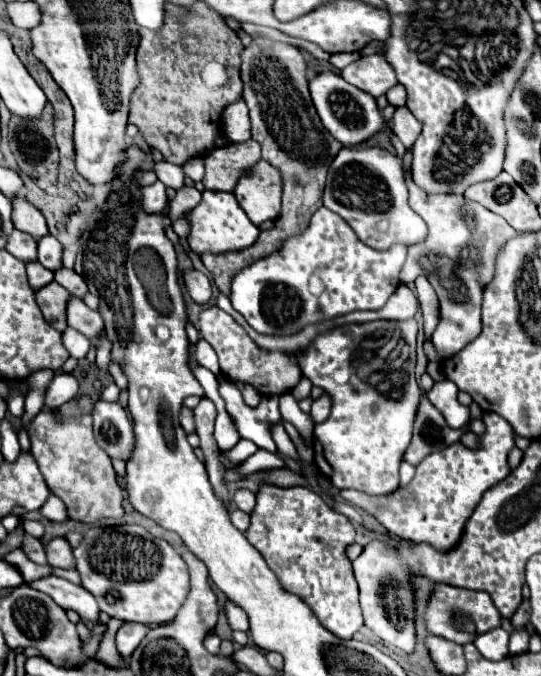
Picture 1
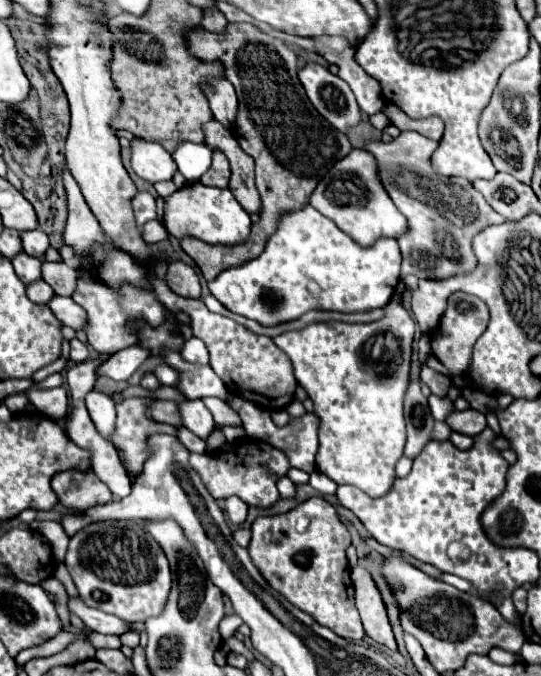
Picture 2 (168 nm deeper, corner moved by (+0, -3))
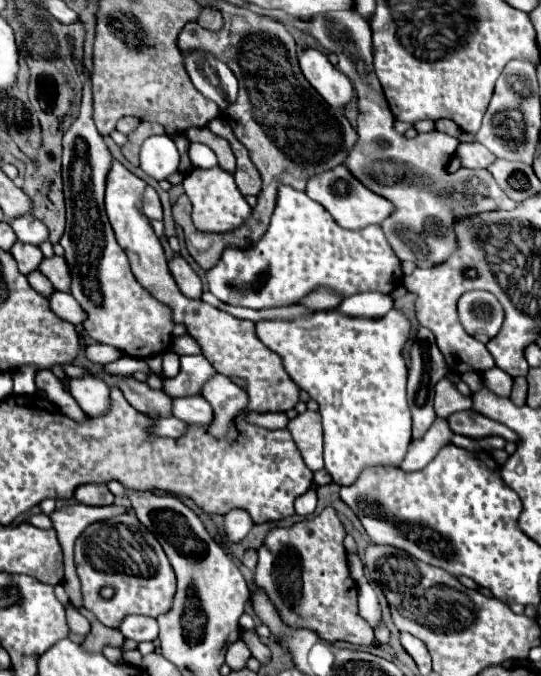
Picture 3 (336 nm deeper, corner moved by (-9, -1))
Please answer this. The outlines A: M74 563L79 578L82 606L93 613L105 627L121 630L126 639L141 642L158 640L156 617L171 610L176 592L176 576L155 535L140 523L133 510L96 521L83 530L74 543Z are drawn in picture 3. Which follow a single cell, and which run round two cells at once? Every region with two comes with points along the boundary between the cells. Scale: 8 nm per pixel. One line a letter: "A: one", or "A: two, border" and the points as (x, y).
A: two, border (155, 618), (145, 614), (129, 614), (119, 624), (119, 629)

